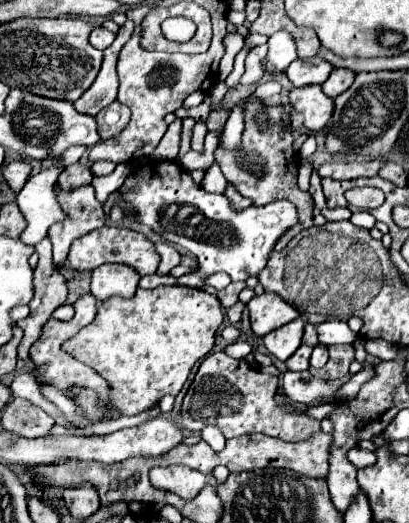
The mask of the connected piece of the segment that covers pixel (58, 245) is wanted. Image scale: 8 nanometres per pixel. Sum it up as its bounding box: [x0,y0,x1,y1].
[49,186,105,270]

